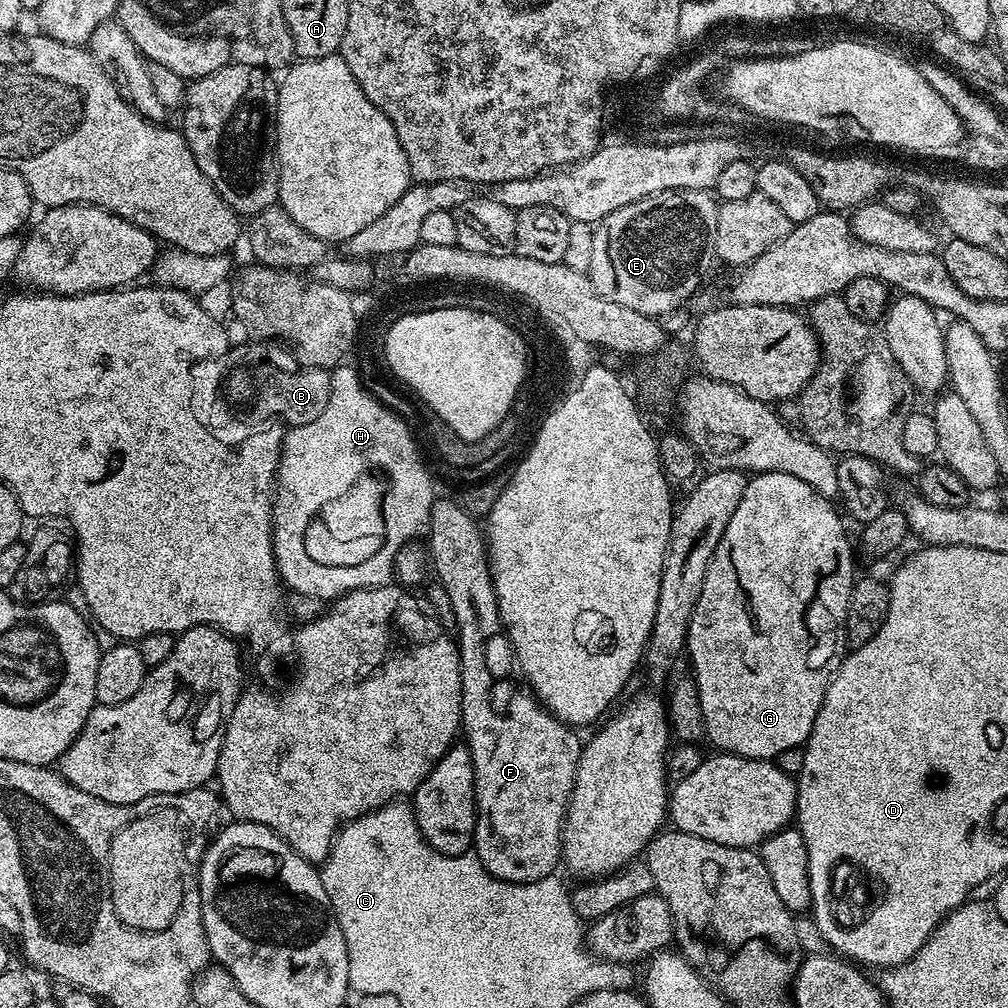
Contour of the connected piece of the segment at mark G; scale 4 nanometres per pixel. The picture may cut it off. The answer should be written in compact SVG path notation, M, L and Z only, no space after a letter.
M761 472L753 475L748 481L738 508L726 525L726 534L722 534L722 542L718 542L718 550L714 550L714 558L708 563L706 578L702 582L702 594L698 594L698 602L690 618L686 659L698 686L707 743L712 743L716 747L713 749L721 753L751 760L775 761L776 756L782 754L782 750L798 748L808 742L808 735L814 726L814 718L818 718L818 710L826 698L828 683L832 681L840 661L846 655L844 623L854 583L852 548L848 545L848 536L844 533L843 522L840 521L841 513L838 508L836 513L834 505L836 504L831 499L816 493L810 485L794 477L793 474Z

